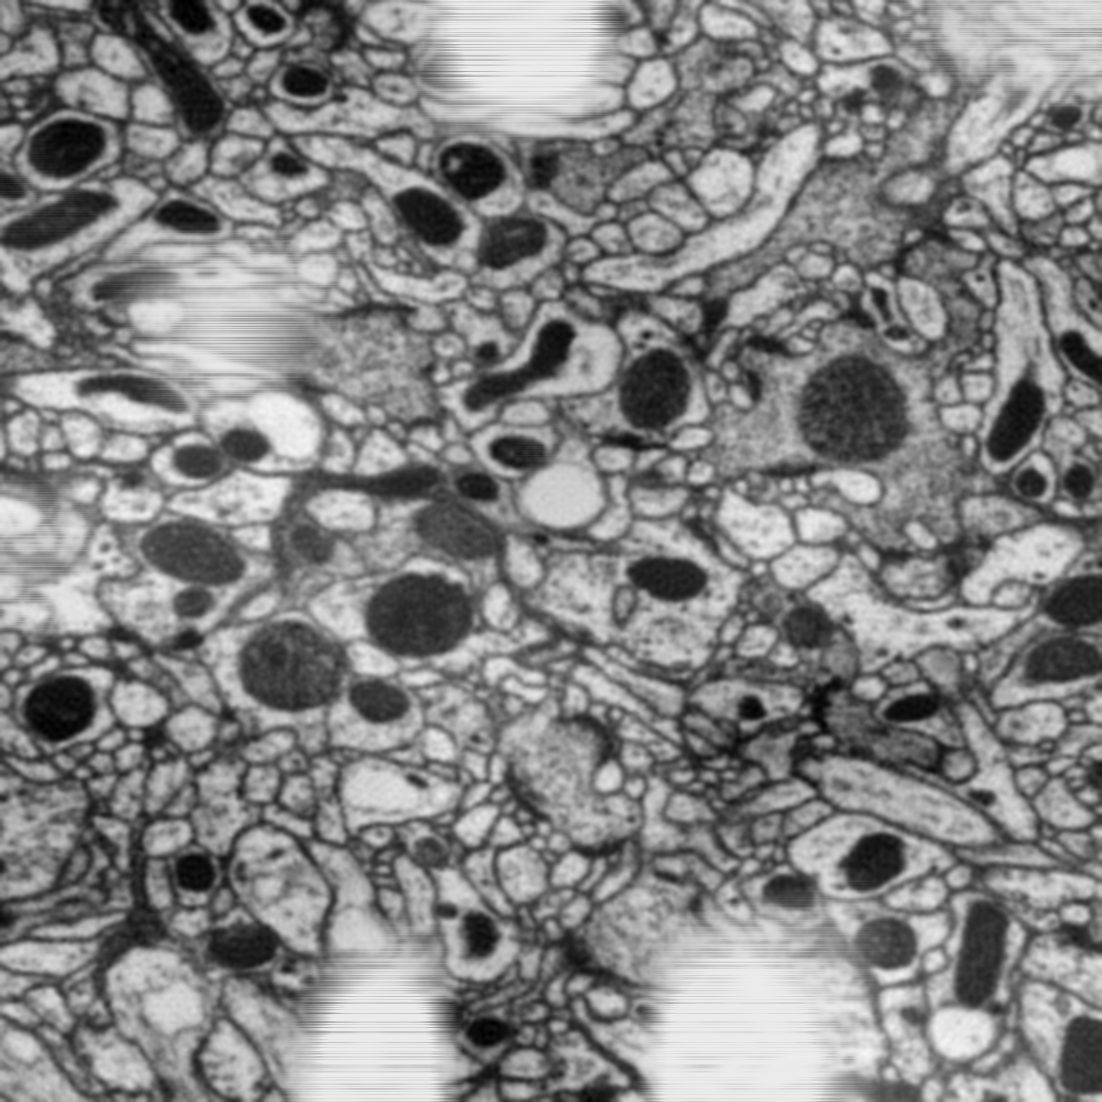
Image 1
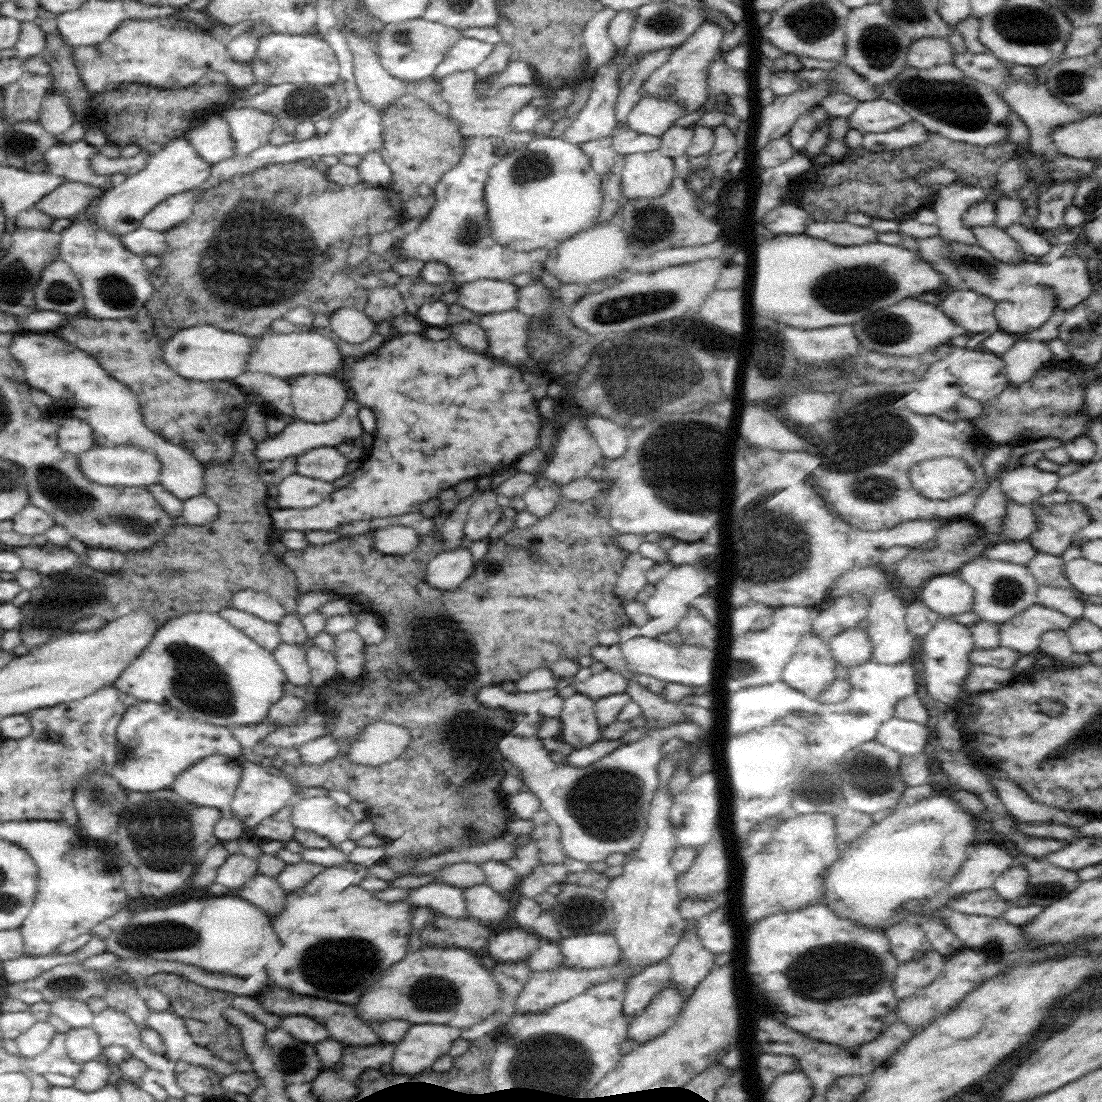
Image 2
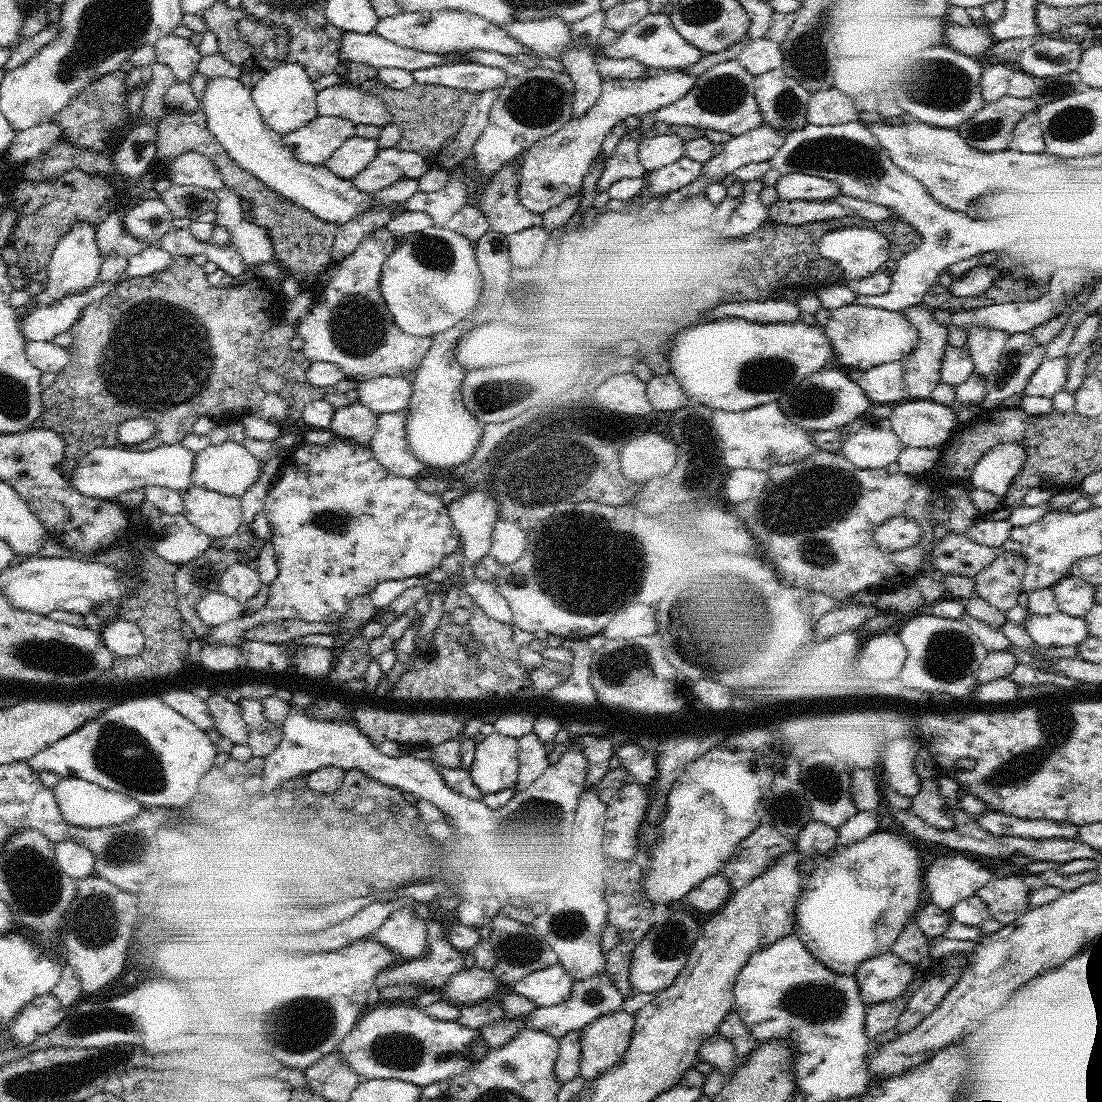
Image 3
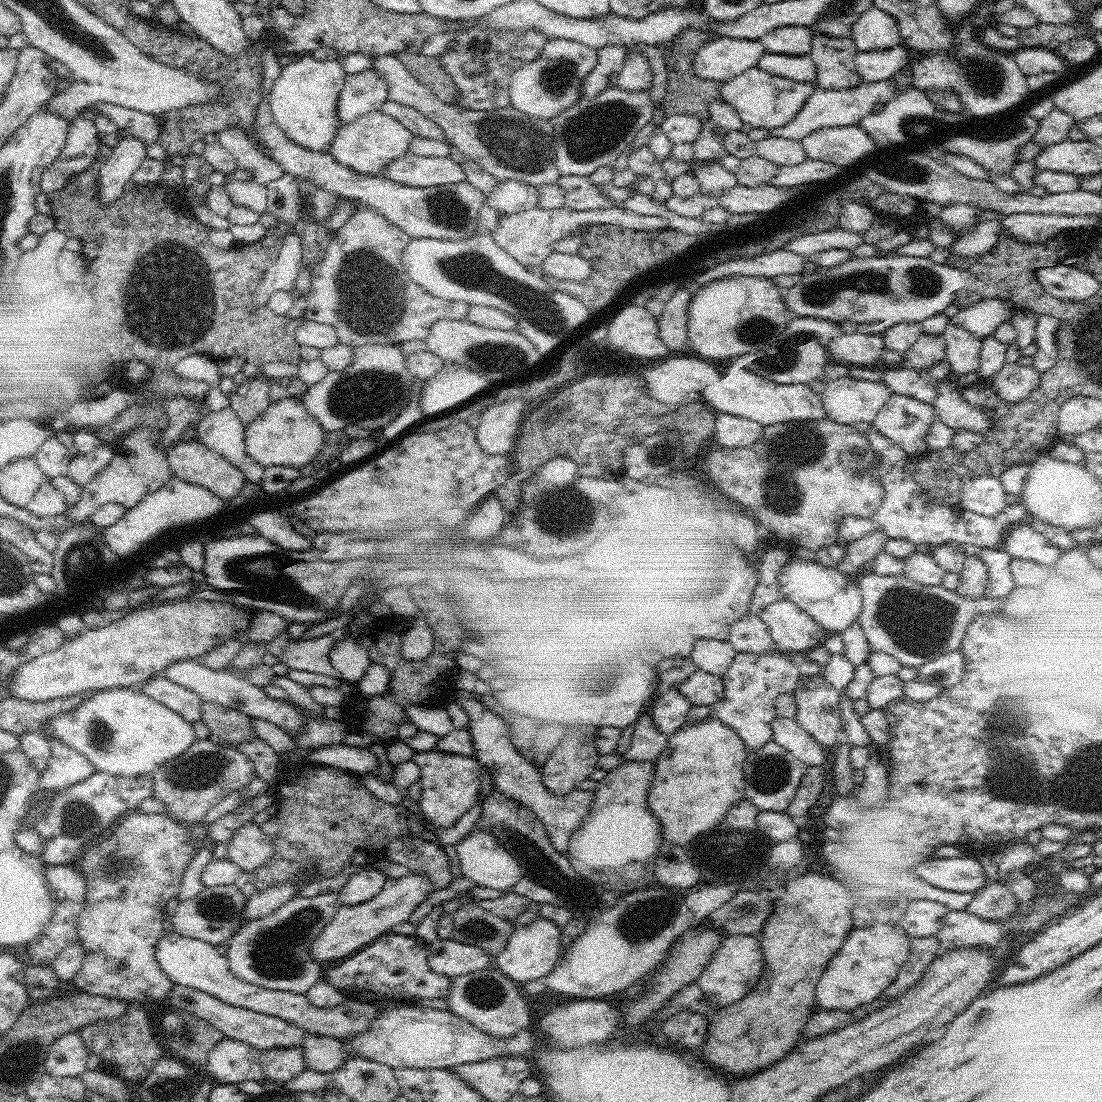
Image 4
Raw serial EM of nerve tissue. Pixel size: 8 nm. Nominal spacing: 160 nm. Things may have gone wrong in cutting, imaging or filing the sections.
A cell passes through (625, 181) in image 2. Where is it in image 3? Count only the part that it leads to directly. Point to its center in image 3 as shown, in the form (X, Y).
(525, 247)

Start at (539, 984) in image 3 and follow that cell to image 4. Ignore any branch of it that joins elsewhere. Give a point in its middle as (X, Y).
(530, 953)

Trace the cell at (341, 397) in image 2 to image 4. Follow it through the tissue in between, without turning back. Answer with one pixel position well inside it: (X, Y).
(189, 461)

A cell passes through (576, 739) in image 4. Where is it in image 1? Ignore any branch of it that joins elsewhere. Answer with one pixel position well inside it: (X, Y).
(420, 895)

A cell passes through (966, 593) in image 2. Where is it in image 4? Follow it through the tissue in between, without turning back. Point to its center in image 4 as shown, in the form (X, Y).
(833, 601)

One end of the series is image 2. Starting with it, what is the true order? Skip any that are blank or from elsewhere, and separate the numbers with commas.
2, 3, 1, 4

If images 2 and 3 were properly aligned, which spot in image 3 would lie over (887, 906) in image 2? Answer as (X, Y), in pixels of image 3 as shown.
(859, 935)

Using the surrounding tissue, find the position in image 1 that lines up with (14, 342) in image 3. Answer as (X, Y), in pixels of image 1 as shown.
(995, 406)

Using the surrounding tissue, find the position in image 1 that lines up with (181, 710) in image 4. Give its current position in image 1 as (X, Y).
(789, 830)

